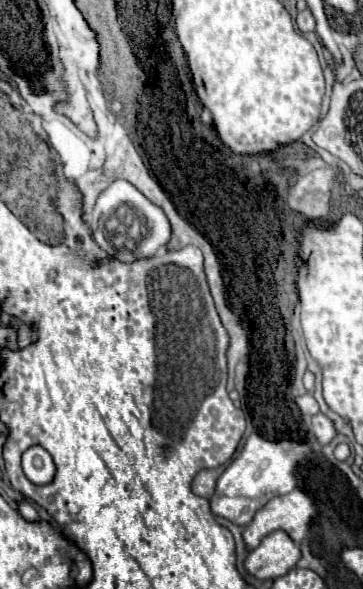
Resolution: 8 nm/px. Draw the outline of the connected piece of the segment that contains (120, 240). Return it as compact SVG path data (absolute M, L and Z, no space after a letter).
M116 180L106 192L98 196L92 216L92 234L94 242L112 258L120 262L136 262L140 258L148 258L158 248L166 246L172 230L166 214L152 204L142 192L138 192L130 182Z

